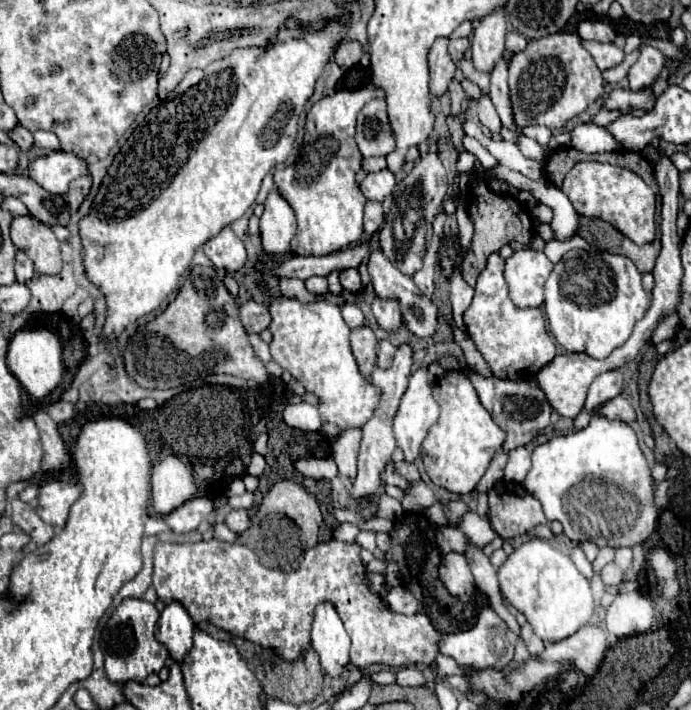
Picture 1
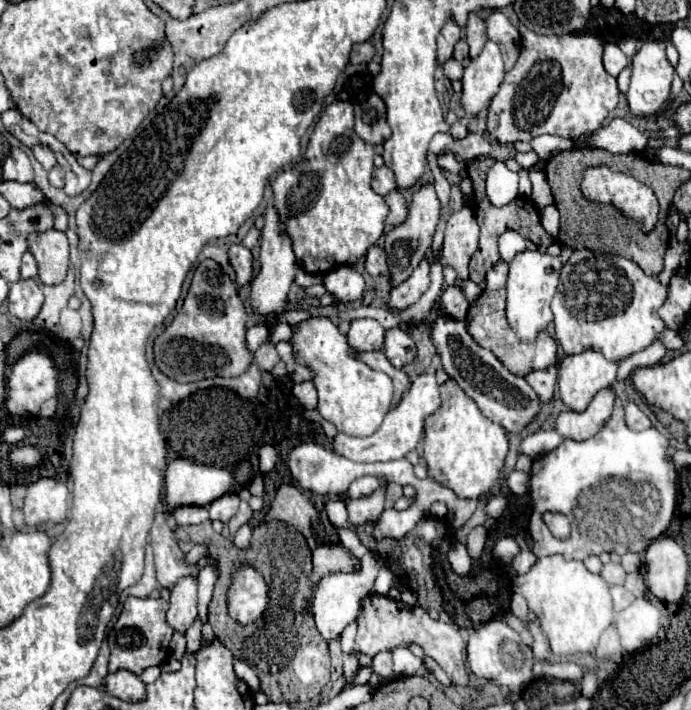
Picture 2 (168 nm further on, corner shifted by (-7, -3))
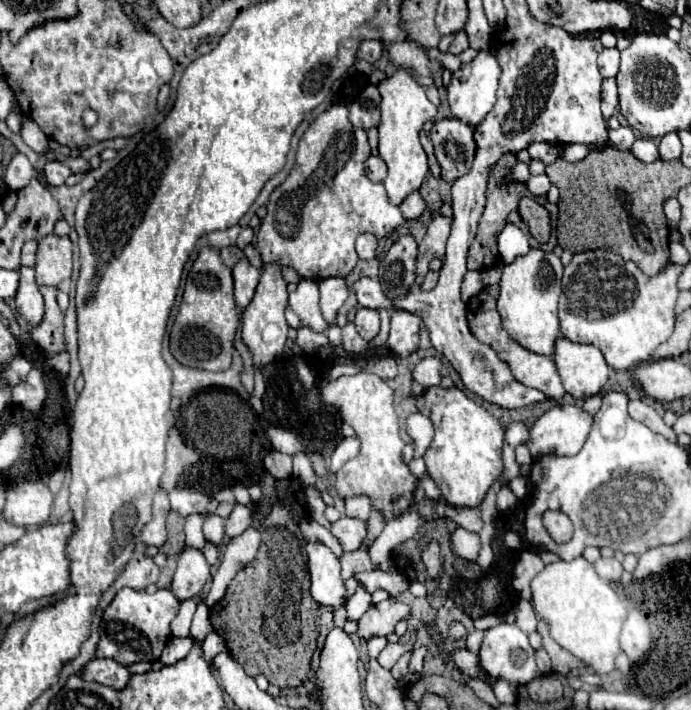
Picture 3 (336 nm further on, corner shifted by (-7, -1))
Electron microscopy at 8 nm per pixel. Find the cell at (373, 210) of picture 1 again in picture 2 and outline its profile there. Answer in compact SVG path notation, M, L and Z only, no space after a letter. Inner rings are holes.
M392 191L384 199L386 199L386 205L390 209L390 213L384 219L384 223L386 225L400 225L404 221L404 217L406 217L406 211L408 211L408 205L406 205L404 197L398 191Z

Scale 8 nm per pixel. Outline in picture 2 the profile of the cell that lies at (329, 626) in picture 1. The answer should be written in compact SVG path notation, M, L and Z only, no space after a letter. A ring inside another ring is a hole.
M366 553L364 555L364 567L360 573L332 573L332 575L326 575L318 583L314 603L312 603L312 615L314 615L316 627L318 627L318 631L326 643L340 639L344 627L350 625L354 619L358 619L358 615L360 615L360 603L358 601L370 593L370 587L374 585L374 579L376 579L380 567L382 567L380 557L376 553Z

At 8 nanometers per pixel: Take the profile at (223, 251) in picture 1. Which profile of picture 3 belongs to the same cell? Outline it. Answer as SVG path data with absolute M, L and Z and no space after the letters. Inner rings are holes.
M242 257L234 267L234 299L238 309L246 309L254 297L256 285L260 281L260 269L252 267L246 257Z

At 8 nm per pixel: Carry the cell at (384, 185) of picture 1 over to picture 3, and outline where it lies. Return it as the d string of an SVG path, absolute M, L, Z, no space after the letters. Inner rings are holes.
M370 155L370 157L366 159L366 177L368 177L370 181L378 181L378 183L380 183L380 181L384 181L386 173L388 173L386 163L384 163L380 157Z

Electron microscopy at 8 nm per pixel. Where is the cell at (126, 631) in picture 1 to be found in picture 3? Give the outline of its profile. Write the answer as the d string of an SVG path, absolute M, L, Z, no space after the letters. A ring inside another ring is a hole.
M120 589L112 603L102 613L100 641L96 647L98 657L110 657L120 665L130 665L138 661L156 661L170 639L170 623L178 615L180 603L170 589L158 589L154 593ZM166 639L166 641L164 641Z

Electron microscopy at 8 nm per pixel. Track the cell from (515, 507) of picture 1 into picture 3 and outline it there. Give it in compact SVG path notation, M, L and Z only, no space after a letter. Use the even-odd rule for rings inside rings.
M548 511L544 515L544 525L548 527L548 533L552 535L552 539L558 543L566 543L574 533L570 519L560 511Z

